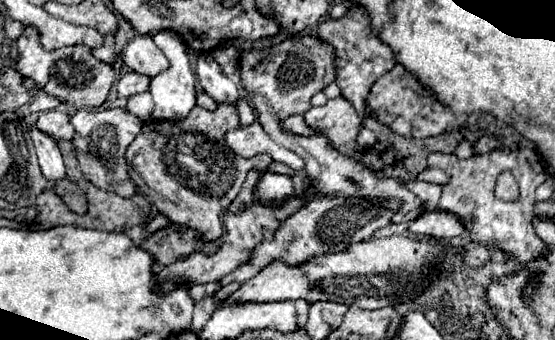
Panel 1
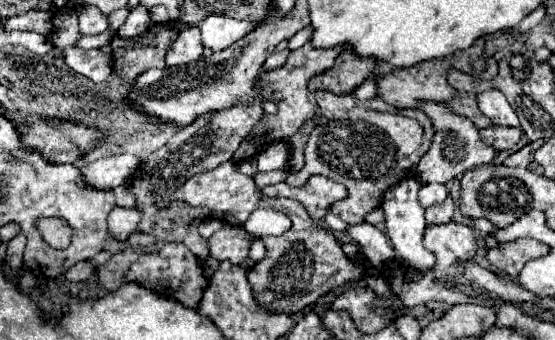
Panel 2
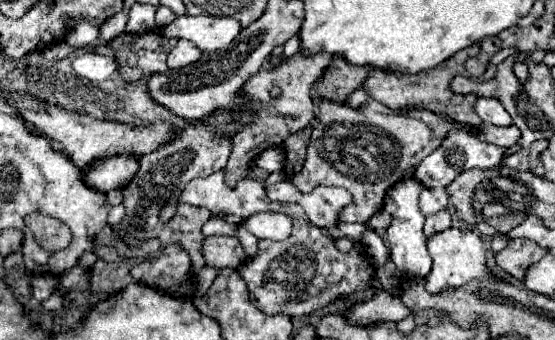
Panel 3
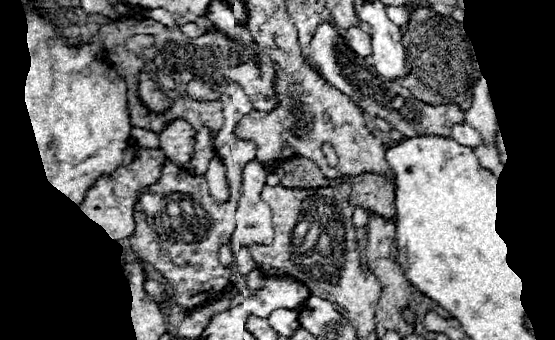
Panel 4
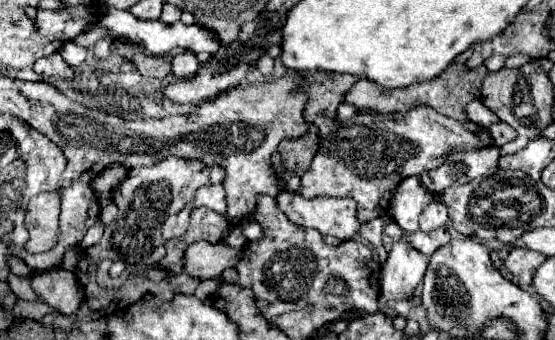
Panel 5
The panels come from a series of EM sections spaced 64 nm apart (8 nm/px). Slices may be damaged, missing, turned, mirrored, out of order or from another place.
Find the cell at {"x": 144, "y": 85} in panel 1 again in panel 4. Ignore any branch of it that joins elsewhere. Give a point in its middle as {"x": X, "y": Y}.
{"x": 259, "y": 327}

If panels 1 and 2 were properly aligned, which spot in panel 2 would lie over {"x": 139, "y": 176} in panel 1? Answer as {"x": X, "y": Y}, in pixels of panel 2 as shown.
{"x": 406, "y": 118}

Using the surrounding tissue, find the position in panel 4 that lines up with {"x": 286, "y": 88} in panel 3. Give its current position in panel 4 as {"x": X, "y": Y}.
{"x": 359, "y": 147}

